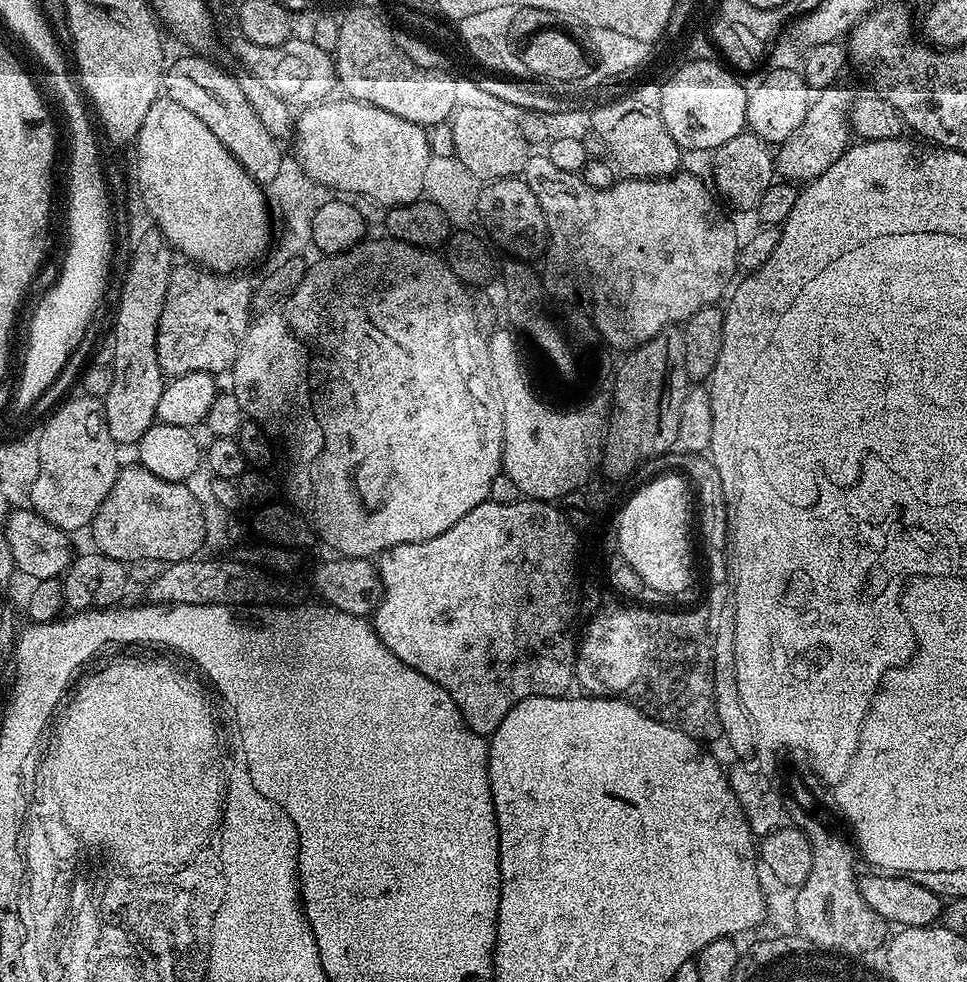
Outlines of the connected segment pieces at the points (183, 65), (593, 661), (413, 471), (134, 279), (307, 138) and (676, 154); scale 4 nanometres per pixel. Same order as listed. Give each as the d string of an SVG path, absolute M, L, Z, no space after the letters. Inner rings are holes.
M188 54L180 56L169 63L162 76L162 88L167 99L178 102L178 106L186 106L194 118L202 118L206 126L210 126L210 134L230 150L234 158L246 171L260 183L268 186L278 173L282 157L281 141L275 140L266 130L266 125L254 114L254 106L246 102L246 94L242 94L239 79L231 76L224 68L219 68L212 60L207 60L204 54Z
M628 606L632 608L609 608L605 607L603 610L599 611L596 616L592 617L584 624L584 633L581 631L578 636L578 647L576 650L576 684L579 685L587 695L593 698L615 698L617 700L626 700L629 704L632 704L635 708L640 708L645 712L647 716L650 718L654 718L658 722L662 722L663 724L669 724L671 728L677 728L678 730L682 730L682 734L686 734L691 738L691 740L699 740L704 741L706 738L712 737L716 735L716 732L719 732L718 721L718 706L716 705L716 688L712 684L712 667L711 667L711 658L712 658L712 643L710 642L710 634L711 628L713 625L713 621L710 619L709 613L704 610L698 610L698 612L660 612L664 610L657 610L652 606Z
M369 239L348 252L324 256L316 265L313 263L289 296L259 313L249 323L236 361L230 369L230 390L234 398L238 398L238 406L242 406L245 417L263 426L269 437L279 447L280 444L284 447L284 472L288 475L291 503L311 525L315 535L319 539L321 536L333 548L333 553L341 556L376 558L387 548L410 542L426 542L430 538L438 538L438 534L446 534L454 522L470 514L474 506L488 500L490 485L496 476L501 475L504 462L502 410L492 382L488 341L485 333L476 325L469 293L464 293L467 292L465 285L460 283L447 263L441 257L439 260L431 251L416 248L413 244L402 244L399 240L383 239ZM280 312L284 314L284 320L288 318L300 334L300 356L288 356L286 350L282 346L278 348L278 344L272 340L274 336L270 326L274 324L274 316L280 318Z
M155 235L146 236L140 241L135 260L132 260L119 319L110 327L112 381L110 390L102 397L102 403L110 438L114 438L118 446L139 444L142 434L146 434L146 430L150 430L150 426L157 423L158 398L162 398L166 376L161 372L157 362L156 330L165 298L163 291L167 269L168 254L163 241Z
M328 98L323 102L307 105L304 112L294 120L294 157L301 164L305 177L316 184L325 184L328 188L337 188L337 193L357 192L360 196L369 196L383 206L410 204L419 201L422 196L423 179L427 163L433 158L429 133L425 125L406 122L390 110L382 110L373 104L364 104L351 98Z
M628 94L625 100L612 100L601 108L592 108L592 127L605 142L607 155L621 173L638 180L659 180L662 176L675 176L681 171L682 149L674 142L666 122L662 122L660 109L651 109Z

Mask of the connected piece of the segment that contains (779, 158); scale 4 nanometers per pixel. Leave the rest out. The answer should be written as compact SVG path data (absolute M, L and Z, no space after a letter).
M833 86L819 89L815 93L810 110L806 110L806 119L802 122L802 126L798 126L798 130L794 130L794 134L785 144L779 145L775 149L776 171L785 181L807 182L817 180L823 172L830 170L830 166L834 166L834 162L838 162L838 158L842 158L842 154L850 146L853 134L852 128L848 125L848 118L852 111L854 92L851 92L848 88L840 87Z

